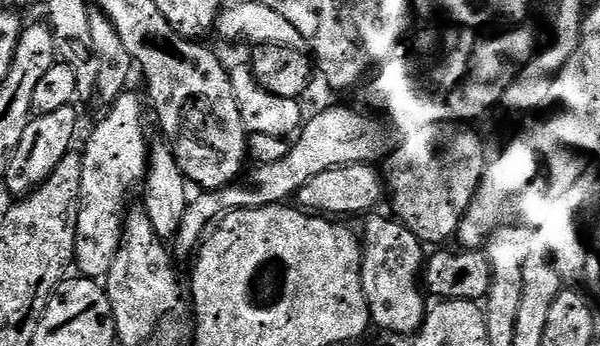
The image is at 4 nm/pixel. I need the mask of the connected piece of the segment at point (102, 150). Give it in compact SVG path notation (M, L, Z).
M127 90L109 105L106 117L95 126L86 140L86 148L82 152L84 175L80 185L80 206L76 222L76 246L74 247L74 264L81 275L88 280L101 281L112 270L112 262L116 262L116 250L120 250L122 227L126 214L131 207L130 191L141 185L146 178L146 160L150 157L150 144L146 140L146 124L142 121L142 100Z

